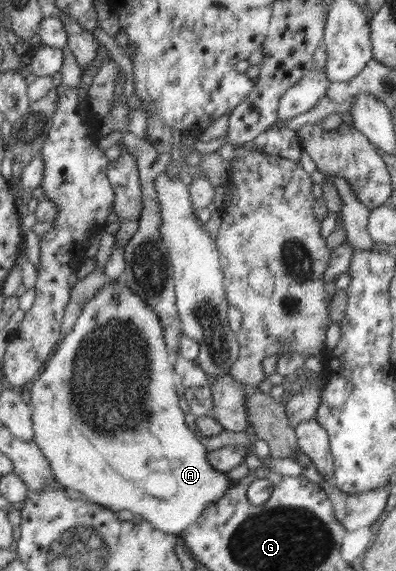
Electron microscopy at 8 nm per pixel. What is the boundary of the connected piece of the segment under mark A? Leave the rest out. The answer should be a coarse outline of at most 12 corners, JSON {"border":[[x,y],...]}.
{"border":[[106,281],[32,381],[55,481],[180,534],[232,480]]}

